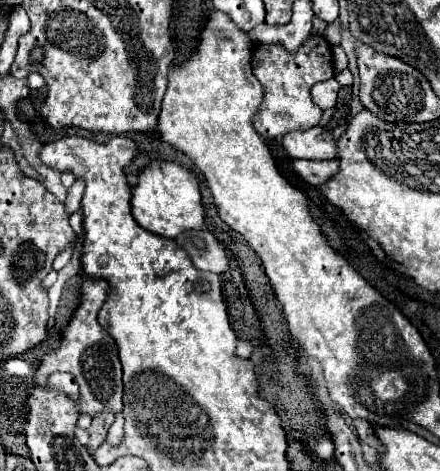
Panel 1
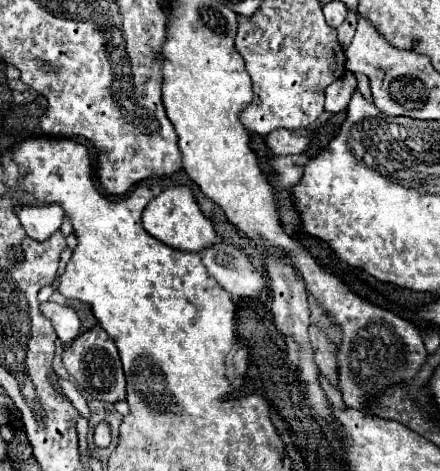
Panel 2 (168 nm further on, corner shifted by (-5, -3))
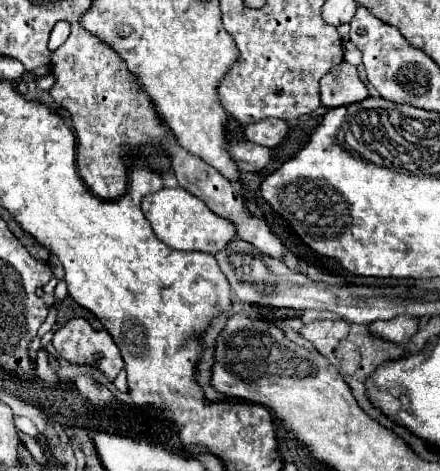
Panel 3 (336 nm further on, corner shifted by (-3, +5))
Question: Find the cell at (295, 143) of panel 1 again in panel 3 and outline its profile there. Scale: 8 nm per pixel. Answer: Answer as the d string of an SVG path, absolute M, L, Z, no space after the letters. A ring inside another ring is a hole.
M266 118L260 122L248 124L244 130L244 136L254 144L276 148L288 136L288 124L278 118Z

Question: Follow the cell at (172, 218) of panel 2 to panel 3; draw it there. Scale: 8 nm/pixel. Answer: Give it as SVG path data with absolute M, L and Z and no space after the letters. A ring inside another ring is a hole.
M180 186L162 188L154 194L148 194L142 200L142 212L152 224L154 234L174 250L200 250L216 254L234 238L234 226L230 224L230 220L222 220L220 216L216 216L200 198Z

